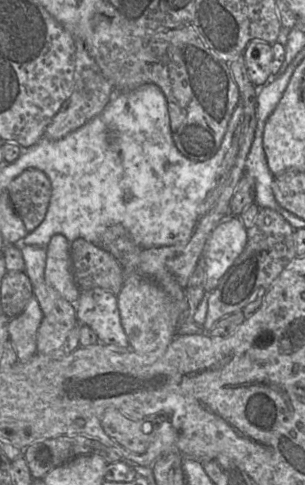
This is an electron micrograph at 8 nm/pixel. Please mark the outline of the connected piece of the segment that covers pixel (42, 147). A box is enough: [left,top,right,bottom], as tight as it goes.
[20,84,233,248]

